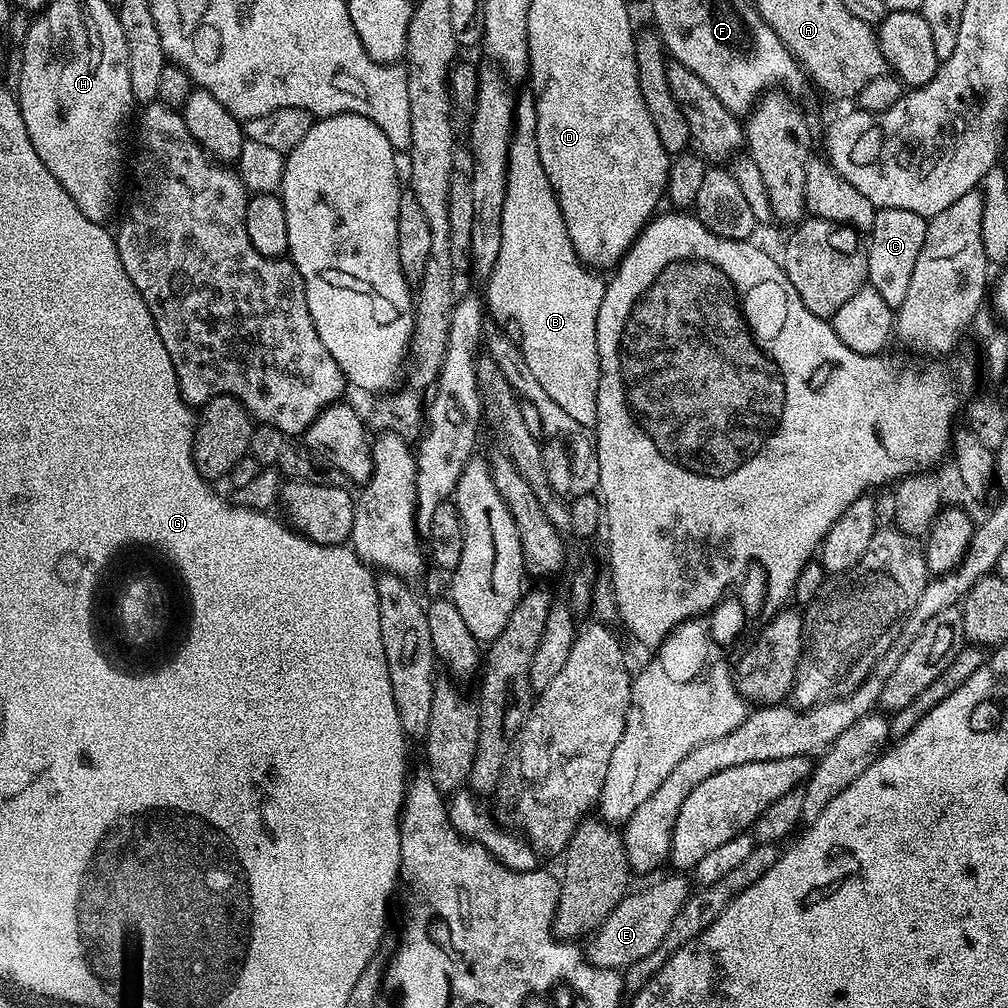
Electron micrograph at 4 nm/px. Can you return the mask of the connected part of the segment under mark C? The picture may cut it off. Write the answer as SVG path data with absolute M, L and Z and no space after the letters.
M882 208L877 211L872 227L866 236L868 254L867 283L886 301L886 306L893 310L906 302L906 290L910 287L910 274L914 274L914 262L918 262L918 254L922 250L922 242L926 242L928 220L901 208Z

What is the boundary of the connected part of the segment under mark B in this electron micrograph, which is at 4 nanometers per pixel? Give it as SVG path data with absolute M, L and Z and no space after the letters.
M525 94L514 104L514 131L512 145L508 147L506 202L502 206L502 250L498 250L498 262L494 262L494 270L486 280L486 304L491 311L493 308L509 316L520 327L518 344L523 349L526 364L543 389L575 421L589 426L595 425L598 414L600 359L596 345L596 319L606 287L605 281L600 281L596 276L599 275L576 257L570 234L566 234L566 222L562 218L558 198L538 158L536 97Z

